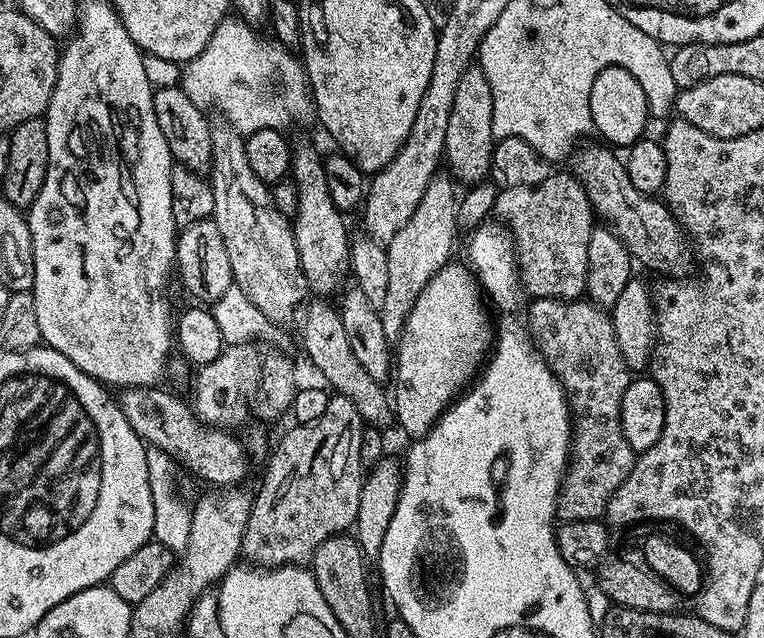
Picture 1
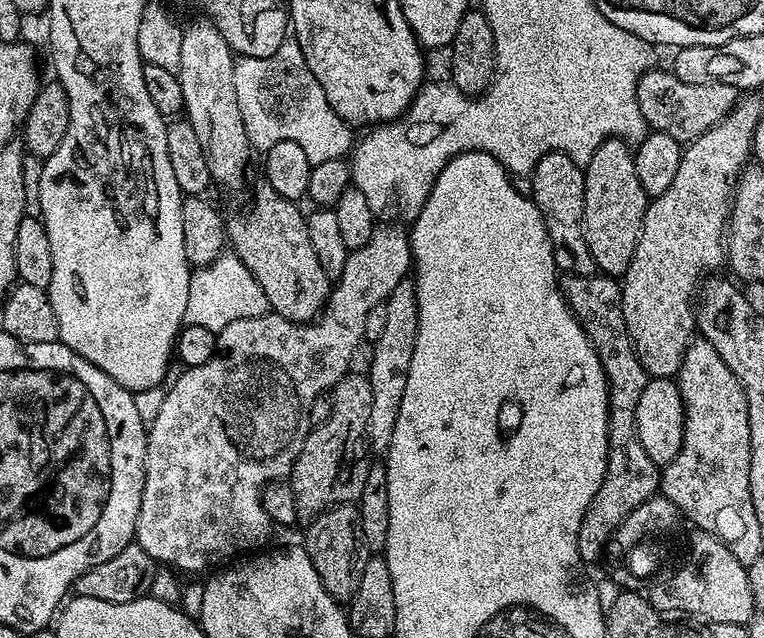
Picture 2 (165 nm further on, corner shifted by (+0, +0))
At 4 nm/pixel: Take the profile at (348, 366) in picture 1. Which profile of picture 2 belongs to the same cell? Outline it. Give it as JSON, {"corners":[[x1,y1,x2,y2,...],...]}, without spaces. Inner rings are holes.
{"corners":[[260,182,252,201,248,204,248,209,227,217,226,240,231,251,235,252,236,257,246,266,246,270,254,274,258,286,262,286,262,294,266,294,269,309,275,315,295,324,307,324,308,321,315,320,320,309,328,303,330,280,322,270,317,255,314,254,305,213,300,213,296,208,299,207,293,201,282,198,282,194,278,194,278,190,274,190,267,182]]}

